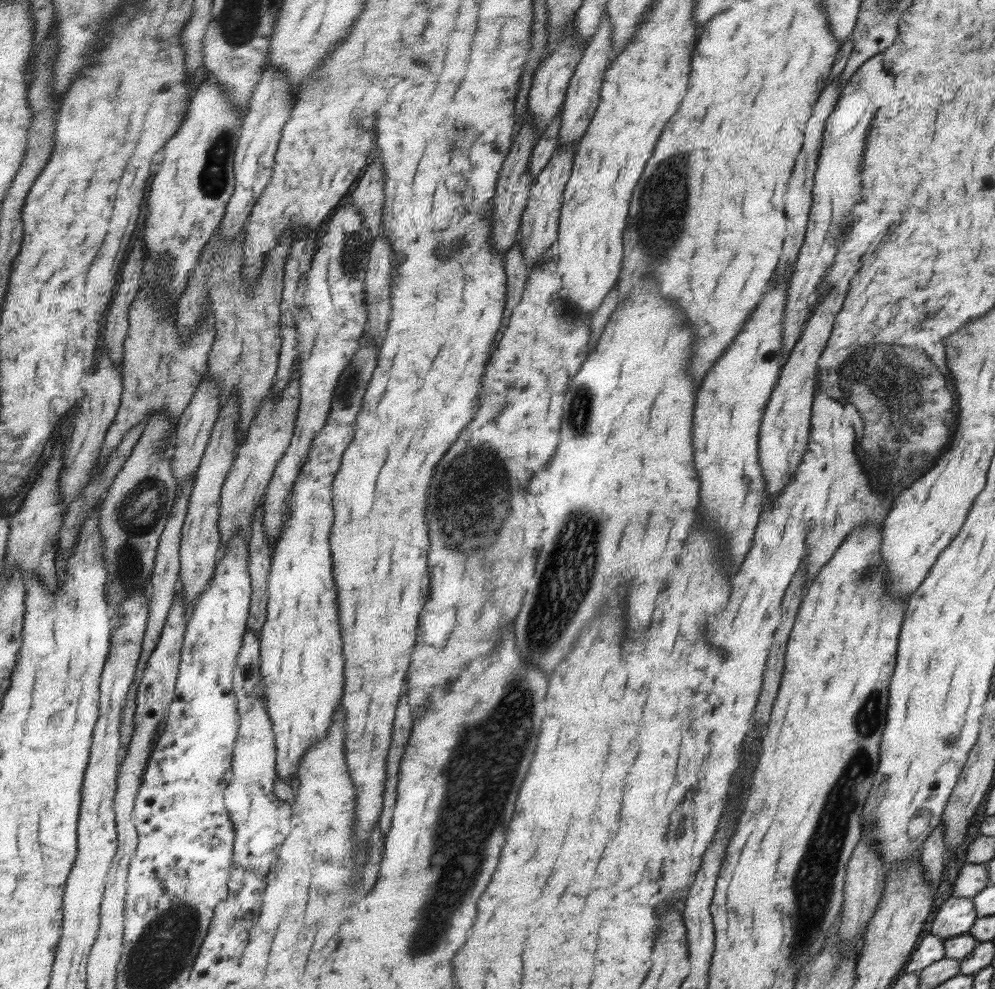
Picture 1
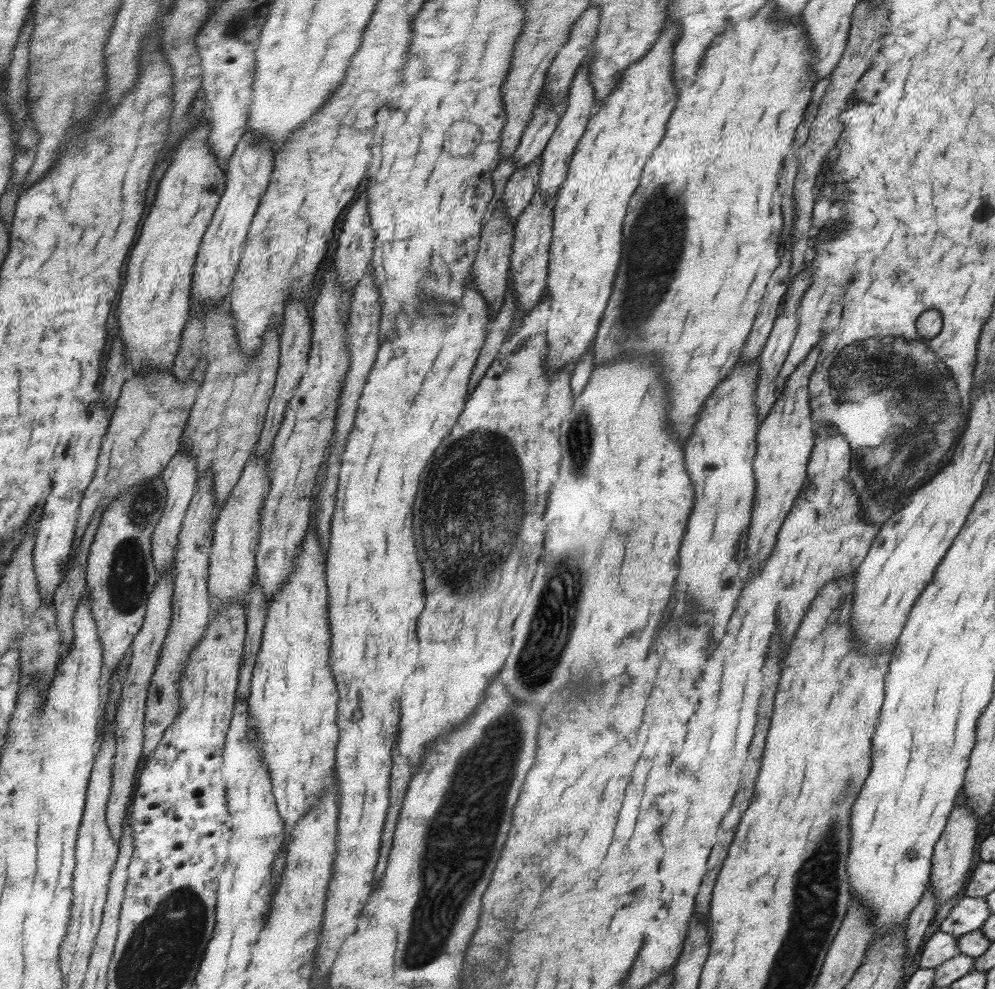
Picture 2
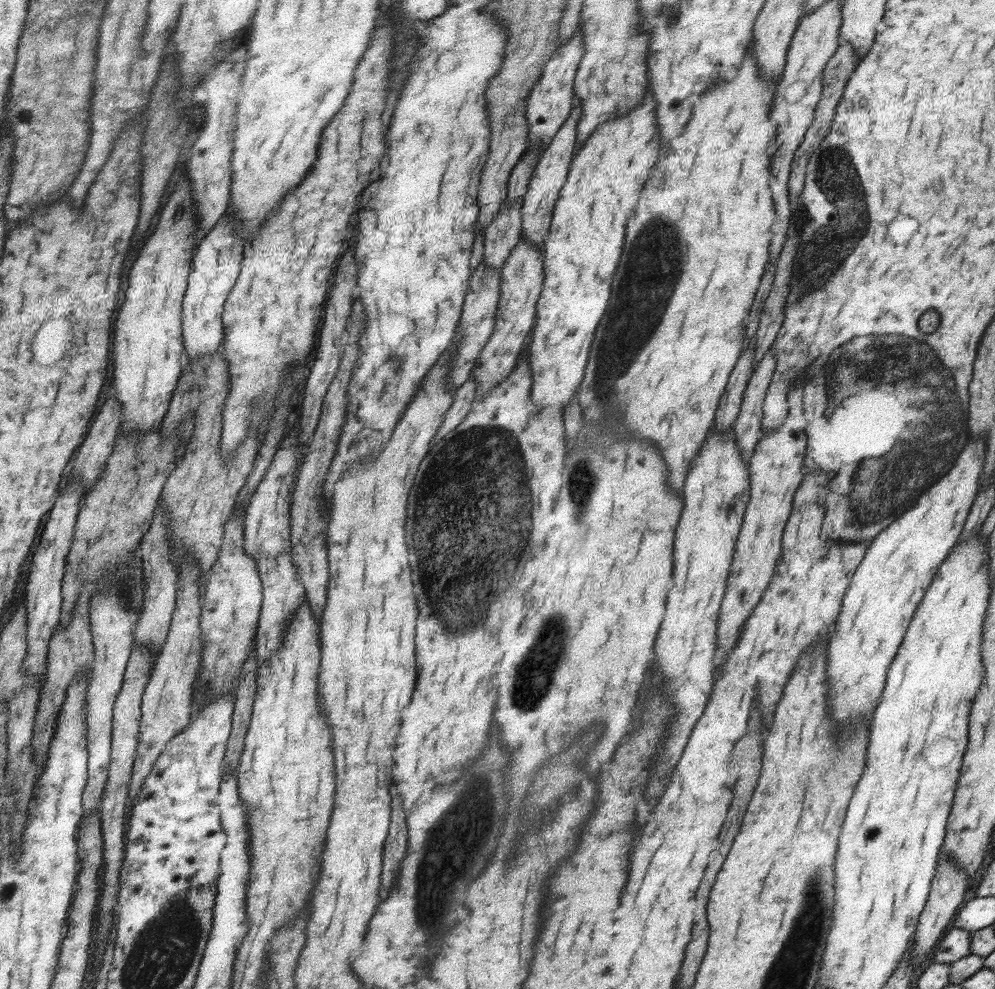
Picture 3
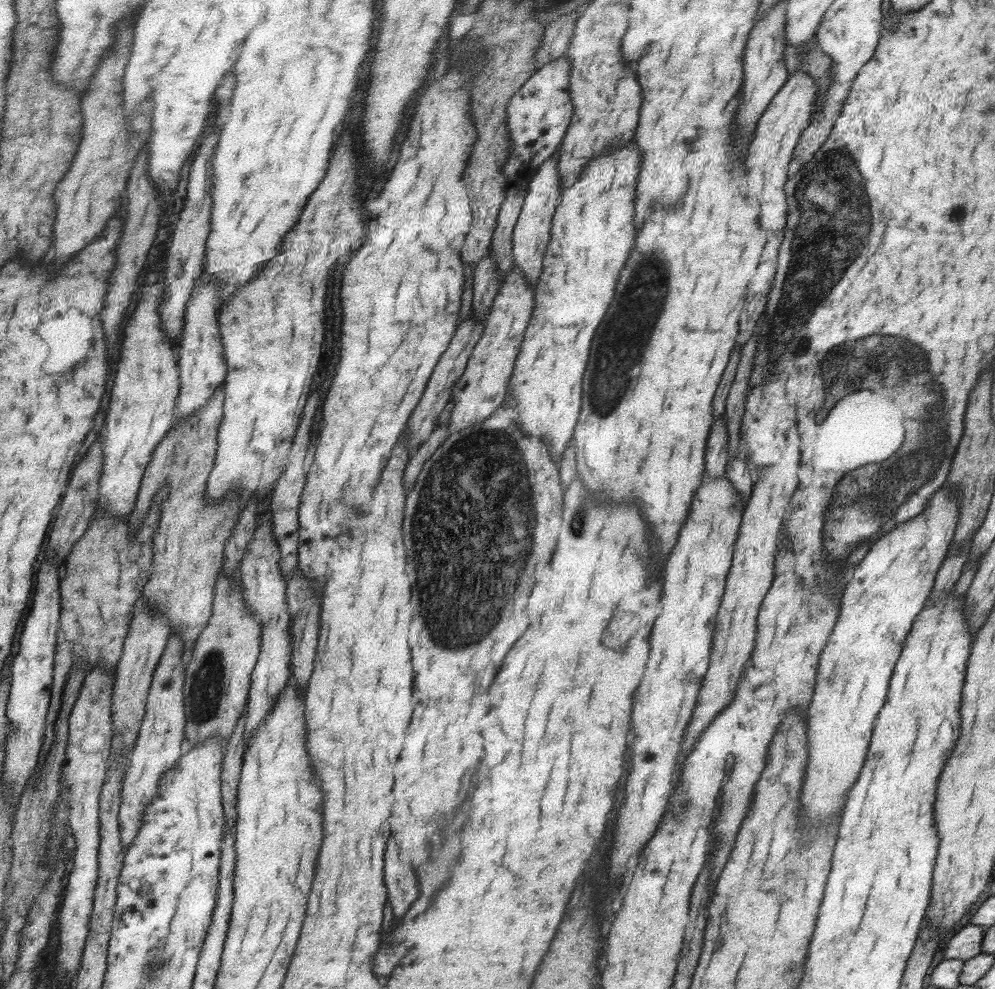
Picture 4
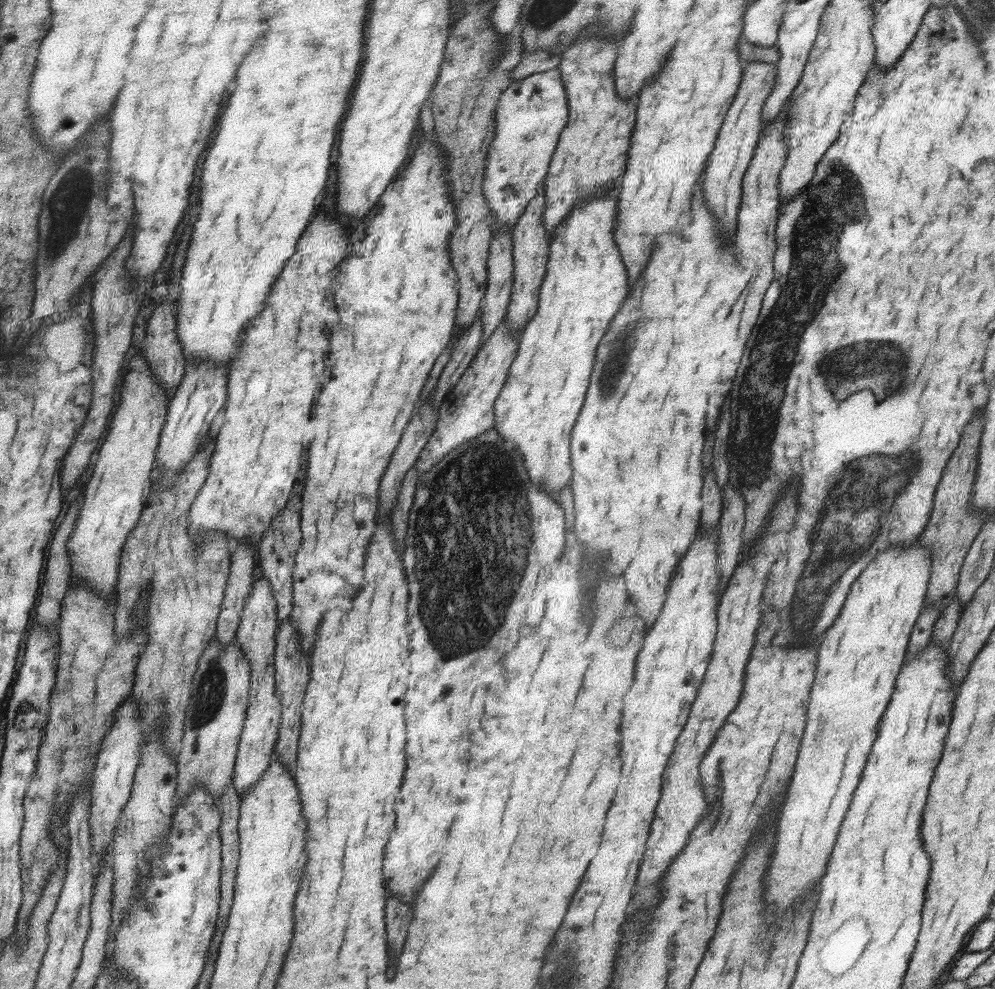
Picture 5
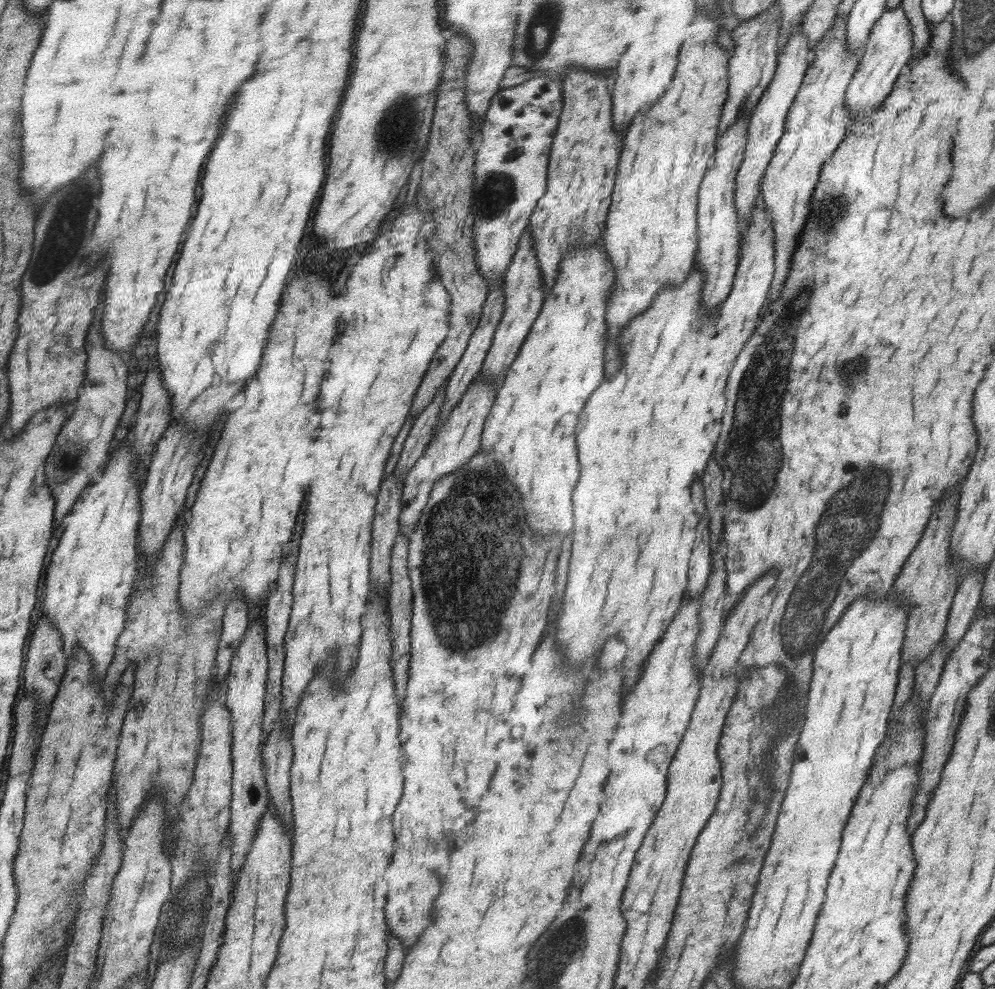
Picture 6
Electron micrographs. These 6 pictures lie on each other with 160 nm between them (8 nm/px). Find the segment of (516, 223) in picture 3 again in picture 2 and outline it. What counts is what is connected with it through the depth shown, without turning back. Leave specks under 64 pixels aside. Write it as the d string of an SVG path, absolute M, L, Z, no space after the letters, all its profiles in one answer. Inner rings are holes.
M541 155L526 168L515 170L506 183L502 202L507 208L507 215L514 222L535 197L540 182L540 165Z

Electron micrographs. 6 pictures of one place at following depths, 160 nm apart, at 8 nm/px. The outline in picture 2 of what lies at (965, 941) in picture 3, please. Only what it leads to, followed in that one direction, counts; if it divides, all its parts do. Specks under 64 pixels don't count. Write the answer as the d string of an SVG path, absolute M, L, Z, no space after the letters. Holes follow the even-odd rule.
M936 931L924 944L920 958L918 958L918 968L936 968L946 960L958 956L961 952L957 943L958 936Z

